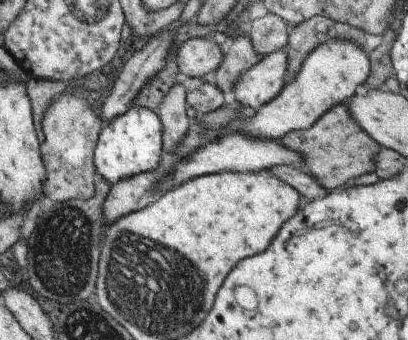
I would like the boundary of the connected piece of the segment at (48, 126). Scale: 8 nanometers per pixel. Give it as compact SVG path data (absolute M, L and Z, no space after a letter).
M67 91L52 100L50 110L46 110L42 118L44 142L41 144L41 158L48 178L42 182L43 196L54 202L69 200L88 200L92 198L96 188L96 169L94 154L102 120L88 108L86 100Z

